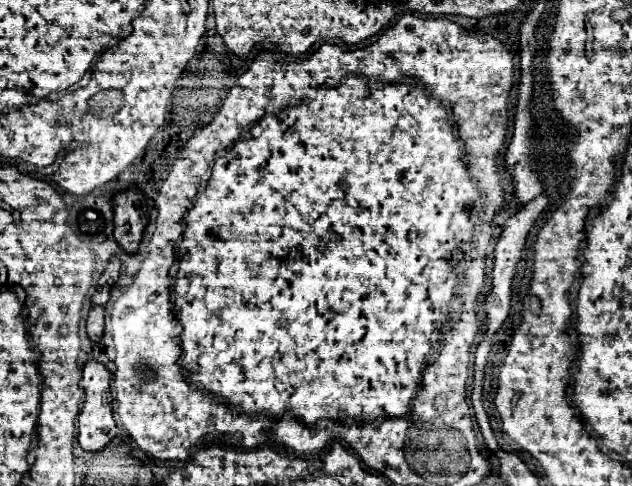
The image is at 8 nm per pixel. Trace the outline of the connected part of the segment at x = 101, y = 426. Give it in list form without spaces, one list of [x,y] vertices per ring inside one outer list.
[[[88,362],[82,374],[84,404],[78,414],[78,442],[86,452],[102,450],[116,436],[110,406],[110,374],[100,362]]]

